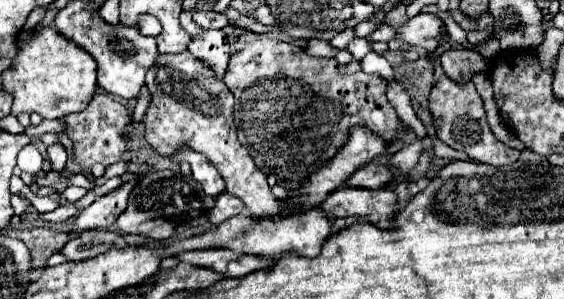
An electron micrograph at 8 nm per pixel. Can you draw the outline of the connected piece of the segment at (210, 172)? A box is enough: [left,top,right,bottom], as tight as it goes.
[171,150,225,196]

